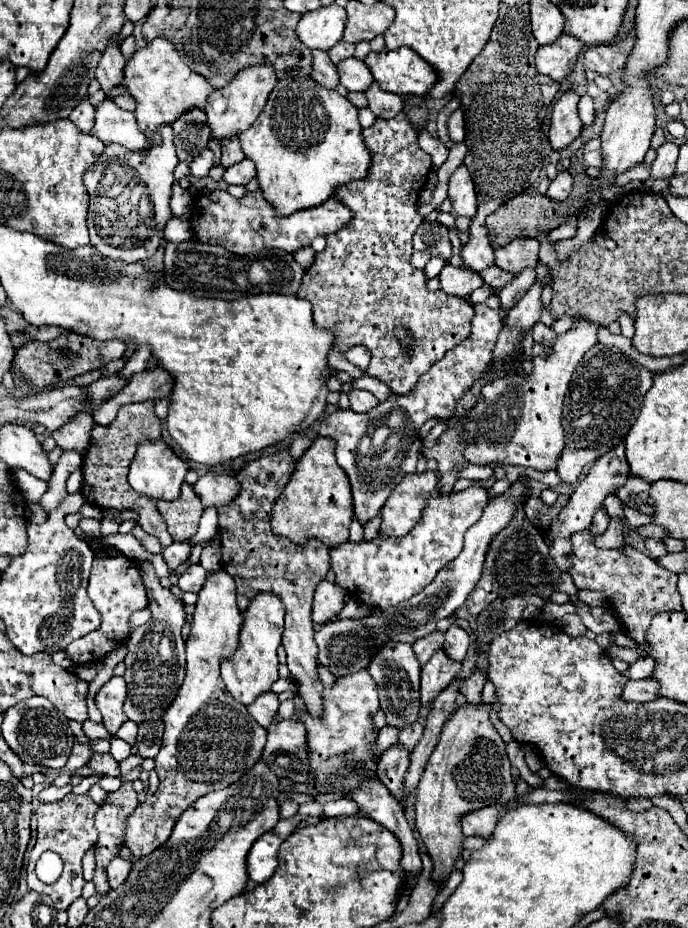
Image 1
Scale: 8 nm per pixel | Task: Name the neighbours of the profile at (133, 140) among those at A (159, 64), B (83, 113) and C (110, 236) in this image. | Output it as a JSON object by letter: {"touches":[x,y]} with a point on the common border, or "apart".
{"A":{"touches":[139,128]},"B":{"touches":[94,120]},"C":{"touches":[130,149]}}

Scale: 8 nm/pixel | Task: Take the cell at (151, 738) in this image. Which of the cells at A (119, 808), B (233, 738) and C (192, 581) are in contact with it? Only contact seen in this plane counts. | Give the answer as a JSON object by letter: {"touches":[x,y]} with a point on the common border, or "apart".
{"A":"apart","B":{"touches":[162,737]},"C":"apart"}

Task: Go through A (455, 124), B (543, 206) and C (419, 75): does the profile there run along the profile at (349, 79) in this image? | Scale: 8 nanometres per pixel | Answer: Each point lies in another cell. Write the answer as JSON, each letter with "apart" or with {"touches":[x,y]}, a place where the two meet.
{"A":"apart","B":"apart","C":{"touches":[369,69]}}

